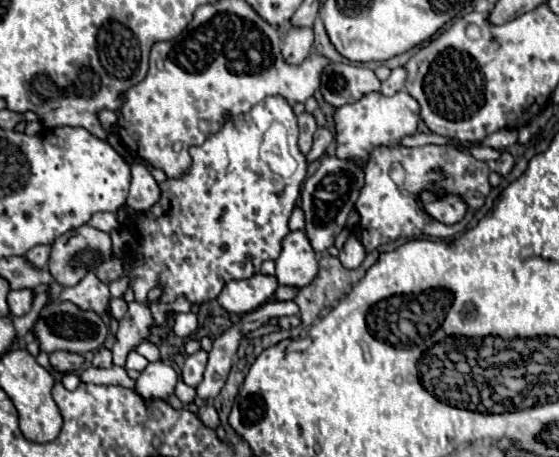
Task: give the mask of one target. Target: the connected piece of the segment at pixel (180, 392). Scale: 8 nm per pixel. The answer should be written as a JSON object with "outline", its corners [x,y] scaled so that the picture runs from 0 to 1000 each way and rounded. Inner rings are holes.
{"outline":[[[320,834],[320,838],[317,838],[317,851],[313,851],[313,864],[317,864],[327,882],[342,882],[342,877],[349,873],[349,851],[338,847],[338,842],[331,842],[327,834]]]}

